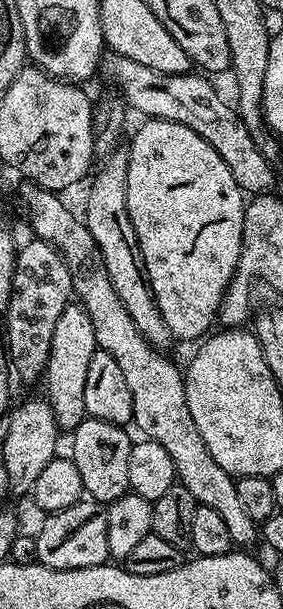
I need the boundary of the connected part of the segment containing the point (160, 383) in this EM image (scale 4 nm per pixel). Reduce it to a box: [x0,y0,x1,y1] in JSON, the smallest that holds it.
[18,182,260,546]

